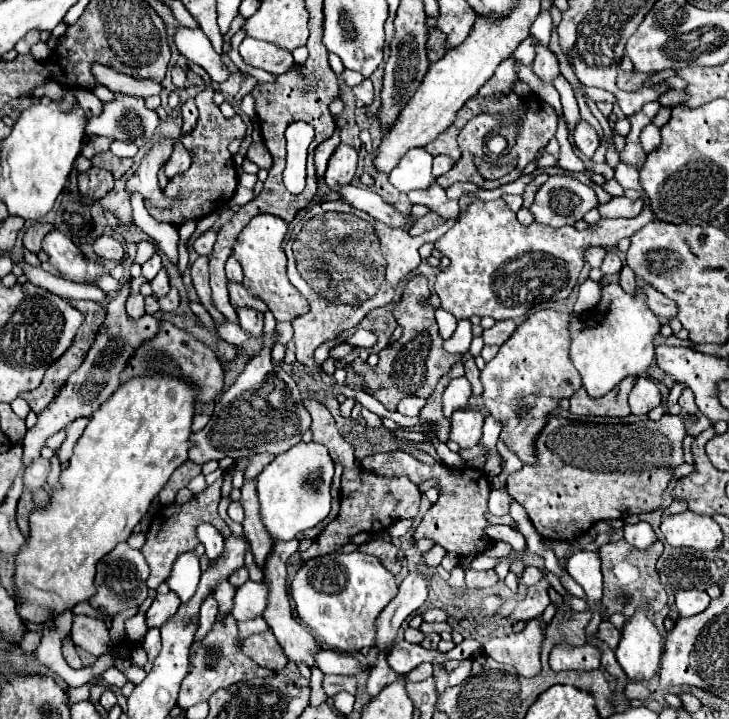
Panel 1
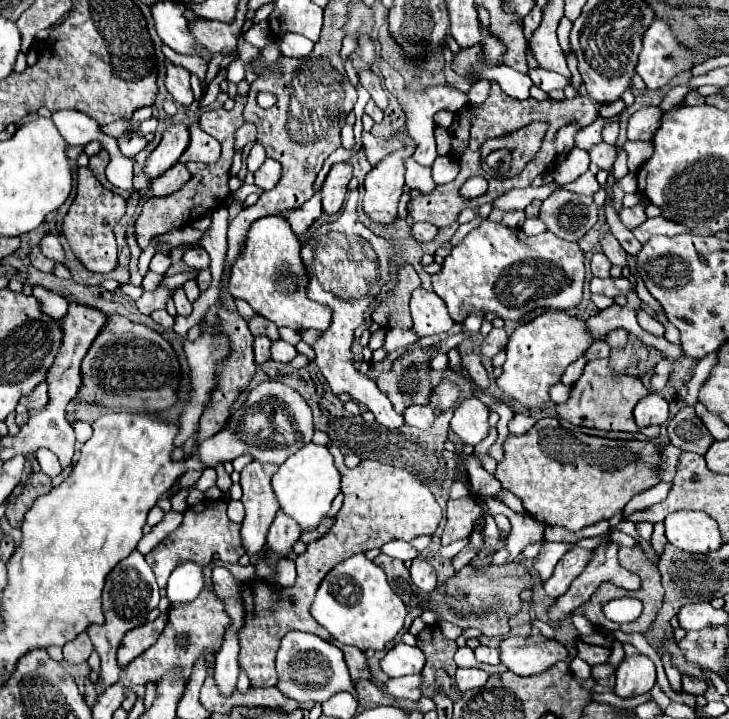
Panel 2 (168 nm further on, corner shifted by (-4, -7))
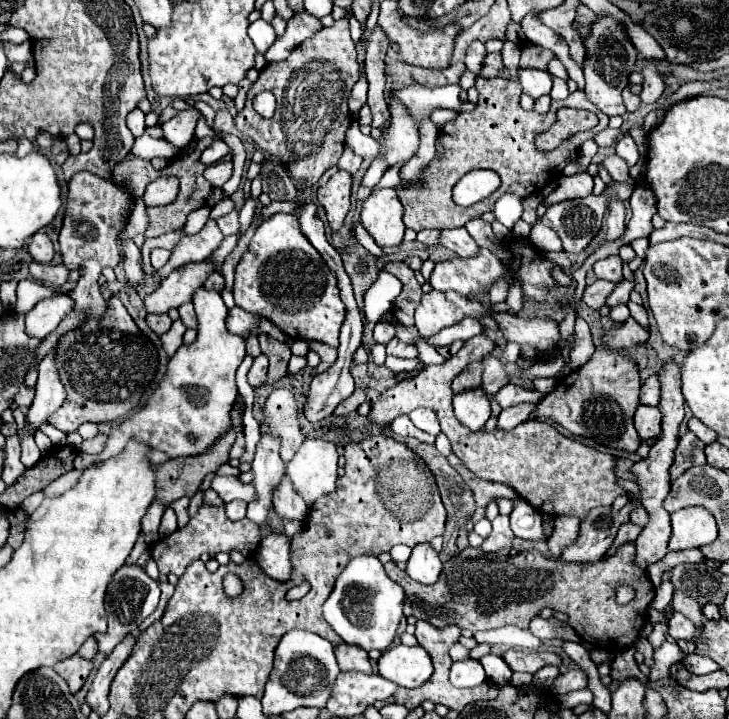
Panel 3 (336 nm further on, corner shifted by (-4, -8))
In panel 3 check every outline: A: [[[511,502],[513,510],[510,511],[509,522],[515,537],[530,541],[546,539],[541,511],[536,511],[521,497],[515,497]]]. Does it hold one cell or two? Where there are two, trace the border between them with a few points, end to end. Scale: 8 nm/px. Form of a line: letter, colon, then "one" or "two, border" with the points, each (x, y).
A: one

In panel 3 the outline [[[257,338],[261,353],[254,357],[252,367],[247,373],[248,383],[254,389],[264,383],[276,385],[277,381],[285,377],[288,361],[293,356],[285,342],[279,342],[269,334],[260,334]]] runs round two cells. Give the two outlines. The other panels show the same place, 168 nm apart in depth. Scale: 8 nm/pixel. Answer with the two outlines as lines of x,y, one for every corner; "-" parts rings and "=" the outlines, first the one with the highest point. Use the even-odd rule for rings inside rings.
260,334
257,338
261,353
266,354
269,358
266,383
276,385
277,381
285,377
288,361
293,354
285,342
279,342
279,340
270,337
269,334
=
260,353
259,356
254,357
252,367
247,373
248,383
252,388
256,389
266,383
268,365
269,358
267,358
266,354

